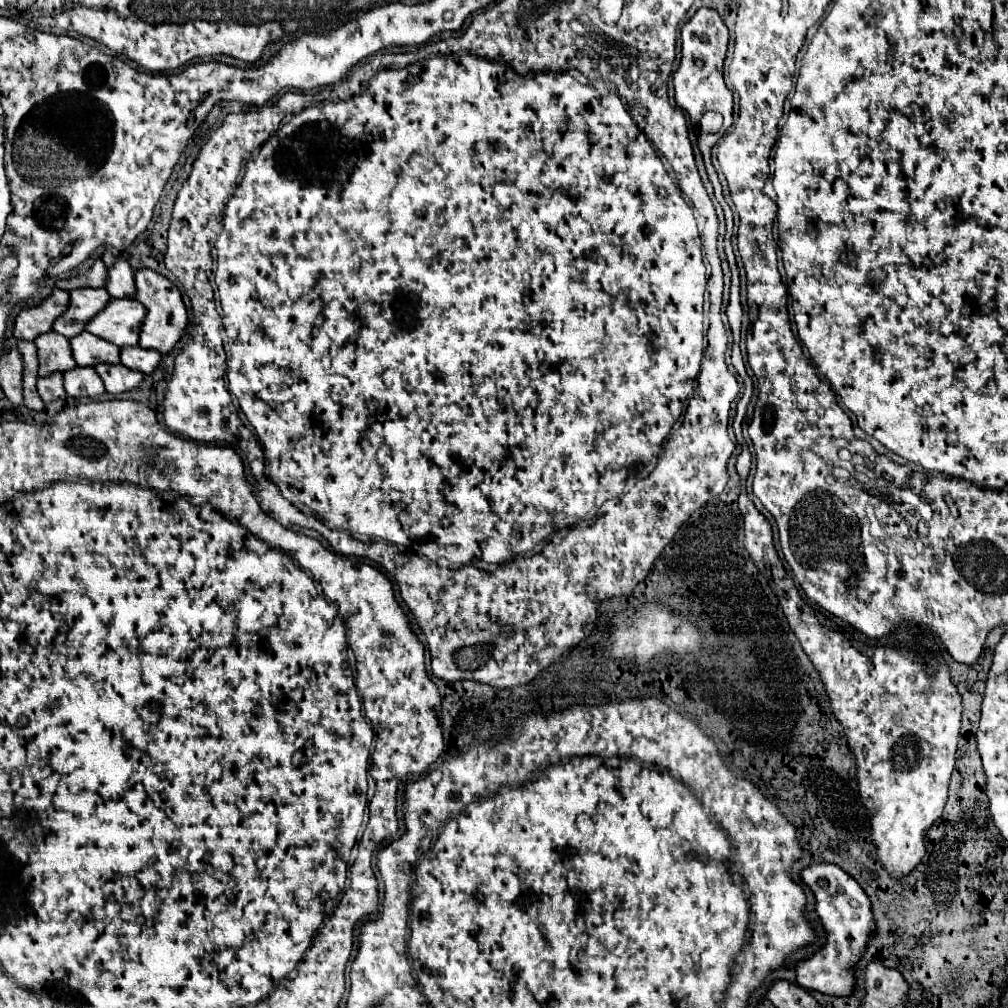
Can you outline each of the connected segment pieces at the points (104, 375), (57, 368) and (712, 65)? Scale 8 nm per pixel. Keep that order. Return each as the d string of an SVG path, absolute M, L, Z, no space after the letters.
M97 364L95 370L101 376L105 390L109 394L121 394L121 392L127 392L127 390L133 390L143 380L143 372L131 370L123 364Z
M45 332L35 338L37 356L39 356L39 376L47 376L51 372L65 372L75 366L69 340L61 334Z
M702 7L681 28L681 40L683 40L681 64L679 64L677 72L673 74L677 106L689 114L691 122L699 122L707 110L715 110L723 116L723 128L717 134L705 134L705 132L699 134L699 148L701 148L701 154L703 154L703 160L707 166L707 174L713 176L717 172L711 164L711 148L733 124L733 93L723 82L723 60L727 54L729 32L727 32L727 26L717 11Z

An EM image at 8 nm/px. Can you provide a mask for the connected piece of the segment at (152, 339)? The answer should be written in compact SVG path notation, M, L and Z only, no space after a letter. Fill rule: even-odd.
M141 268L135 272L135 286L137 286L137 292L133 298L137 302L141 302L147 310L147 316L139 330L139 346L153 348L161 354L169 354L173 350L173 346L179 342L179 338L187 326L187 310L183 306L181 292L171 280L167 280L165 276L161 276L159 272L155 272L151 268Z

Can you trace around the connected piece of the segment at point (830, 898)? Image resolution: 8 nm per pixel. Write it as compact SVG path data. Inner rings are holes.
M811 864L801 872L801 878L815 894L817 914L827 930L827 946L797 964L797 984L829 996L851 996L855 990L853 968L865 954L865 948L875 934L869 896L849 874L833 864Z

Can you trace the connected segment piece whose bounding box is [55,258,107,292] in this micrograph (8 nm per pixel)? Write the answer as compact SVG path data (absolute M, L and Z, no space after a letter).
M97 258L93 262L93 266L89 268L89 272L77 274L77 276L67 278L67 280L57 280L55 286L61 288L61 290L67 290L67 292L75 290L75 288L85 288L85 286L89 286L89 288L101 288L105 284L105 278L107 278L107 268L105 268L103 260Z

